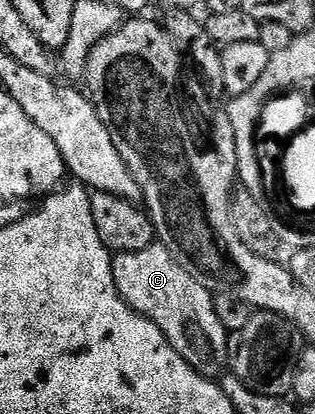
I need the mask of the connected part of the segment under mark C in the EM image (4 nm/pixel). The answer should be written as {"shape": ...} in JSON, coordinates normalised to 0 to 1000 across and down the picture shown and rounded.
{"shape":[[[508,589],[470,594],[441,609],[359,614],[356,628],[365,696],[384,722],[432,758],[451,758],[467,773],[492,780],[517,802],[530,831],[543,831],[543,841],[556,841],[556,850],[568,860],[581,860],[581,870],[594,870],[594,879],[606,879],[606,889],[619,899],[632,899],[632,908],[679,918],[698,915],[717,901],[727,879],[733,807],[730,800],[717,797],[714,785],[695,773],[695,763],[683,754],[676,703],[644,696],[644,686],[632,686],[632,676],[619,676],[619,667],[597,662],[556,628],[556,618],[543,618],[537,601]]]}

